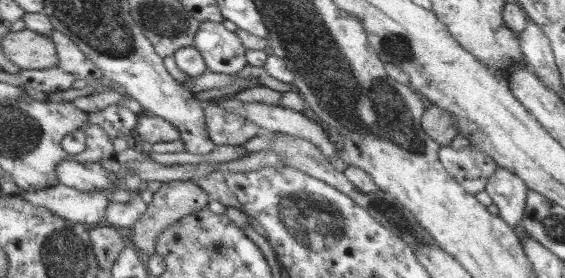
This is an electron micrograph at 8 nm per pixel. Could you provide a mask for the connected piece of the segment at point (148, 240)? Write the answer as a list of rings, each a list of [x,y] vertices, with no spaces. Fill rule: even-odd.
[[[172,180],[171,182],[163,182],[161,188],[153,194],[153,200],[147,205],[147,210],[128,230],[126,241],[134,246],[144,259],[154,256],[157,237],[181,217],[207,208],[209,201],[207,194],[193,181]]]

